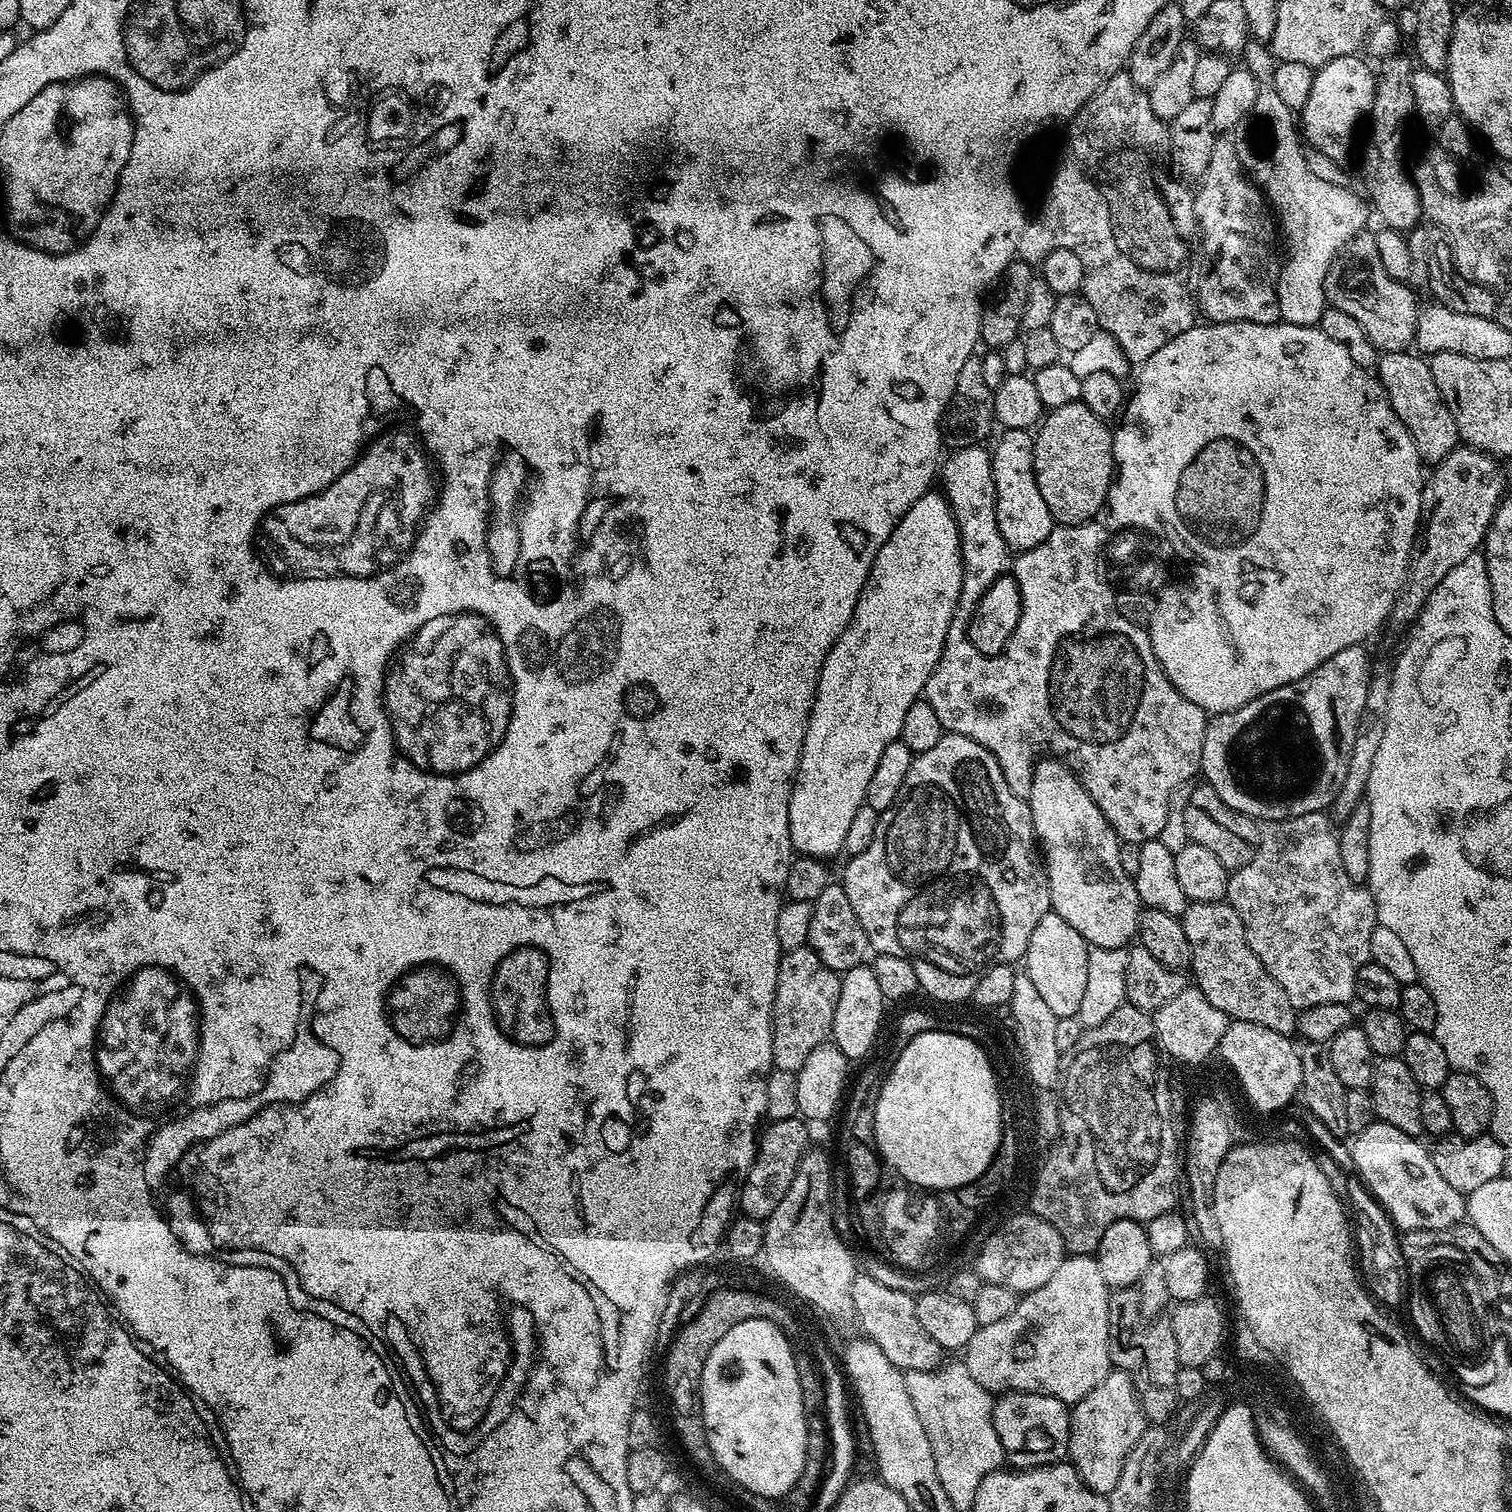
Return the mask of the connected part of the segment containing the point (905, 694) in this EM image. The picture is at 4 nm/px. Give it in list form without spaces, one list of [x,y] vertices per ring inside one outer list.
[[[929,490],[925,496],[918,498],[918,502],[914,502],[914,506],[910,506],[910,510],[906,510],[906,514],[900,519],[898,526],[882,546],[882,550],[878,550],[868,575],[868,581],[864,583],[864,589],[856,603],[854,614],[822,666],[822,674],[816,687],[816,697],[812,703],[812,713],[808,719],[808,729],[802,746],[800,765],[796,771],[796,778],[792,786],[792,797],[790,798],[790,838],[793,849],[801,857],[812,857],[815,860],[828,862],[831,856],[841,855],[844,852],[844,843],[850,821],[864,805],[866,786],[870,786],[870,778],[878,766],[878,758],[882,758],[882,750],[886,750],[886,746],[890,746],[890,742],[899,740],[902,721],[906,719],[906,710],[910,710],[910,706],[914,706],[914,702],[921,699],[926,682],[942,654],[948,627],[952,621],[952,616],[956,613],[956,603],[960,601],[963,577],[964,563],[960,553],[960,531],[956,525],[952,508],[948,505],[947,496],[939,491]]]

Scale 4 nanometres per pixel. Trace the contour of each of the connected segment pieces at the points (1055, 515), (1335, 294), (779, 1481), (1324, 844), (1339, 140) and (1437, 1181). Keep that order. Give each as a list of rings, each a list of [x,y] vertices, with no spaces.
[[[1077,402],[1051,409],[1041,419],[1034,432],[1034,474],[1038,482],[1038,490],[1042,490],[1042,498],[1046,506],[1050,506],[1050,514],[1057,525],[1086,524],[1097,519],[1105,507],[1108,491],[1112,489],[1114,479],[1114,461],[1112,458],[1113,429],[1086,407]]]
[[[1371,231],[1360,232],[1334,258],[1329,273],[1326,274],[1324,294],[1331,307],[1350,314],[1350,318],[1354,318],[1354,322],[1358,322],[1358,326],[1362,326],[1362,330],[1366,330],[1366,338],[1370,338],[1377,353],[1407,352],[1415,345],[1416,323],[1421,311],[1418,305],[1416,306],[1417,293],[1405,281],[1391,277],[1382,267],[1375,235]]]
[[[769,1320],[738,1322],[738,1326],[729,1330],[718,1341],[718,1346],[710,1350],[710,1358],[706,1358],[706,1366],[702,1370],[700,1393],[704,1402],[703,1409],[709,1416],[710,1450],[715,1450],[726,1472],[736,1482],[748,1484],[758,1498],[787,1497],[804,1471],[807,1418],[804,1416],[795,1354],[784,1331]]]
[[[1302,812],[1291,815],[1285,815],[1283,818],[1269,823],[1261,831],[1260,845],[1254,854],[1254,858],[1250,862],[1246,862],[1246,866],[1235,869],[1229,875],[1226,900],[1238,914],[1238,918],[1242,918],[1242,926],[1244,927],[1246,942],[1250,946],[1250,950],[1254,950],[1258,962],[1262,962],[1262,966],[1266,966],[1270,978],[1274,978],[1274,982],[1278,982],[1278,986],[1282,986],[1282,990],[1286,990],[1286,998],[1290,998],[1290,1002],[1297,1010],[1303,1010],[1310,1006],[1318,1006],[1326,1002],[1348,1004],[1356,995],[1358,970],[1363,964],[1369,963],[1370,960],[1370,934],[1374,934],[1378,923],[1376,918],[1376,903],[1374,902],[1371,891],[1364,884],[1354,883],[1350,878],[1350,874],[1346,874],[1346,870],[1342,867],[1340,838],[1334,831],[1333,821],[1322,812]]]
[[[1356,54],[1334,58],[1334,62],[1326,62],[1317,68],[1310,98],[1302,109],[1303,139],[1338,165],[1343,165],[1344,159],[1351,154],[1352,135],[1359,124],[1361,127],[1374,102],[1376,76],[1371,67],[1368,69],[1367,62],[1360,58]]]
[[[1374,1122],[1355,1133],[1352,1164],[1363,1185],[1384,1208],[1397,1229],[1408,1232],[1451,1230],[1466,1216],[1465,1193],[1454,1190],[1438,1170],[1433,1153],[1423,1148],[1417,1137],[1402,1134],[1394,1126]]]

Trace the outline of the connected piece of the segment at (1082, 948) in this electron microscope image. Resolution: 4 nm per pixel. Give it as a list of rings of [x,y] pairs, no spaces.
[[[1051,910],[1034,926],[1034,934],[1030,934],[1028,951],[1022,957],[1023,967],[1028,973],[1030,982],[1038,989],[1038,994],[1050,1010],[1054,1010],[1057,1018],[1074,1016],[1082,1002],[1082,994],[1086,990],[1086,962],[1088,961],[1088,941],[1066,922],[1058,913]]]

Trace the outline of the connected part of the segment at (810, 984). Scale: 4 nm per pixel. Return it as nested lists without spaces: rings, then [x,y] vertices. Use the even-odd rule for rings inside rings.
[[[807,946],[781,955],[772,1011],[772,1066],[775,1071],[800,1072],[806,1057],[831,1037],[840,977],[841,973],[831,972],[814,949]]]

